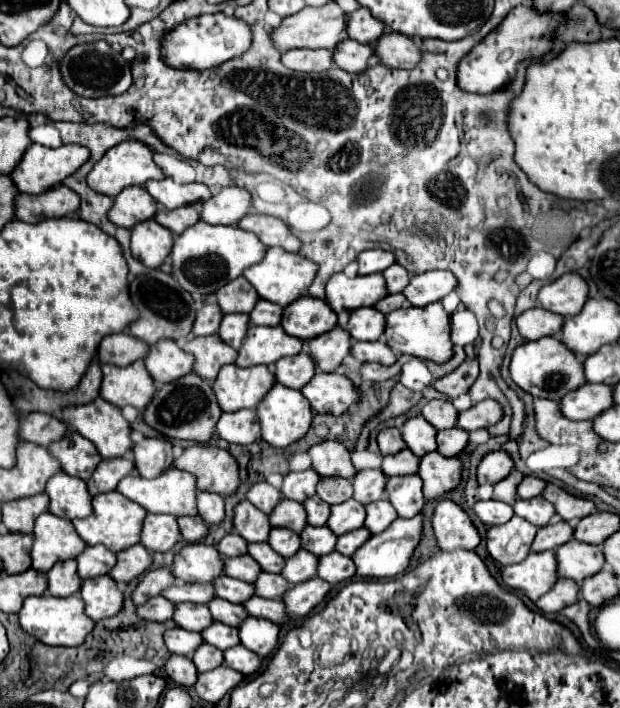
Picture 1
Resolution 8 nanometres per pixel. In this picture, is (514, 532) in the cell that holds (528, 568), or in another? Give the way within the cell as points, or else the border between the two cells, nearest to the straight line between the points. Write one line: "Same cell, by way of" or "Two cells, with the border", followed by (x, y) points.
Two cells, with the border (503, 566), (509, 566), (512, 564), (517, 564), (518, 562), (522, 562), (522, 560), (526, 556), (528, 556), (528, 554), (531, 551)

